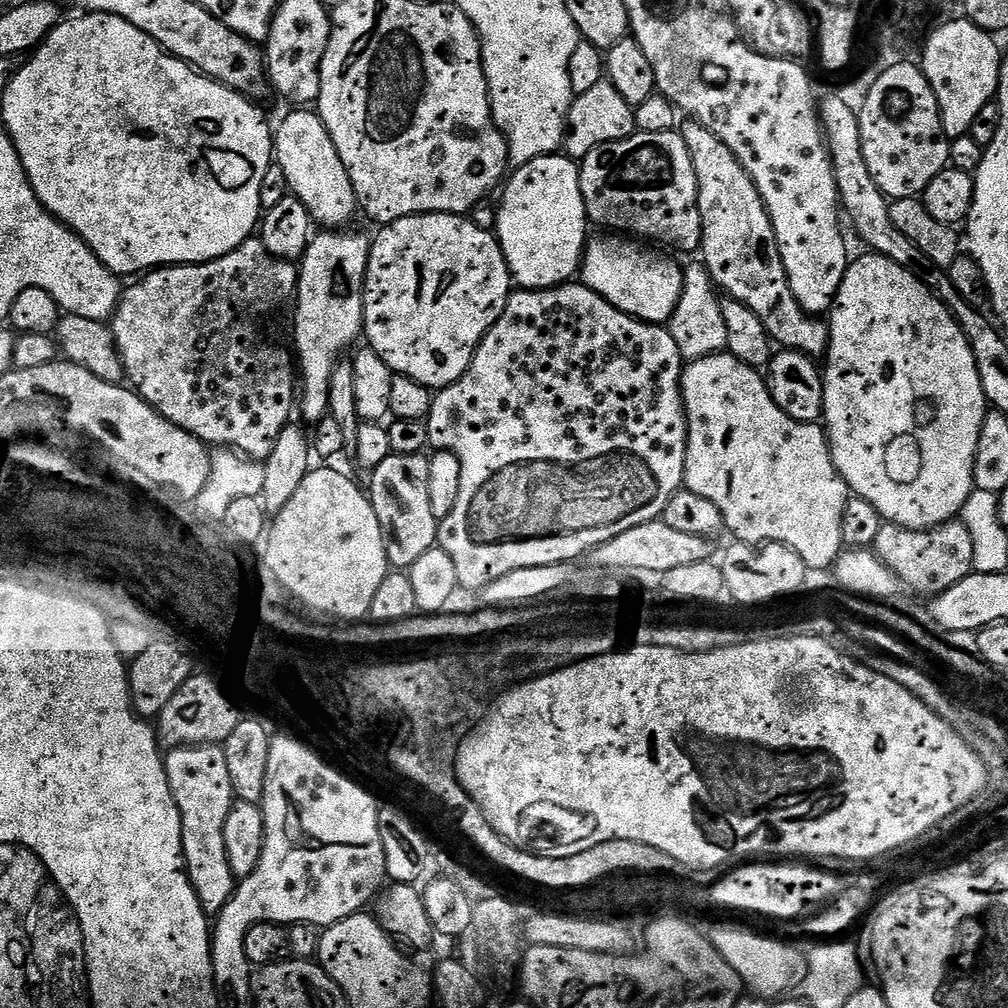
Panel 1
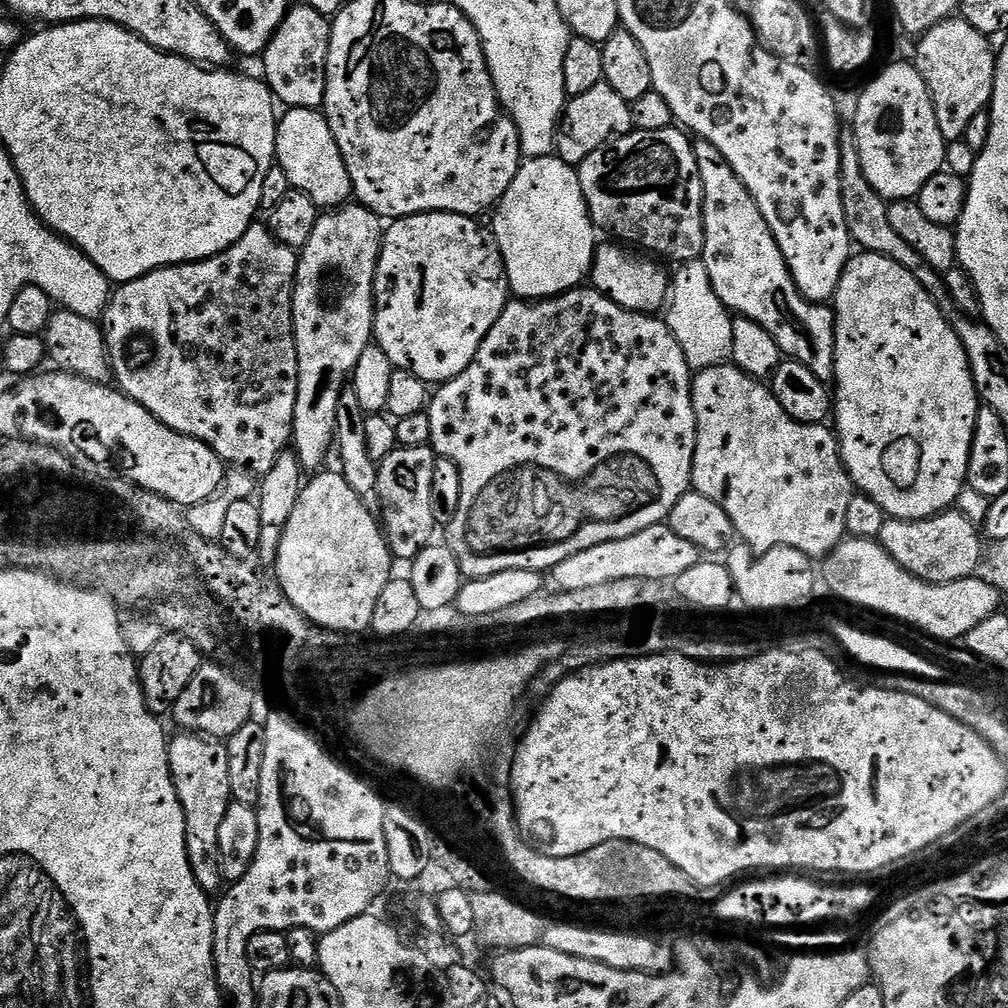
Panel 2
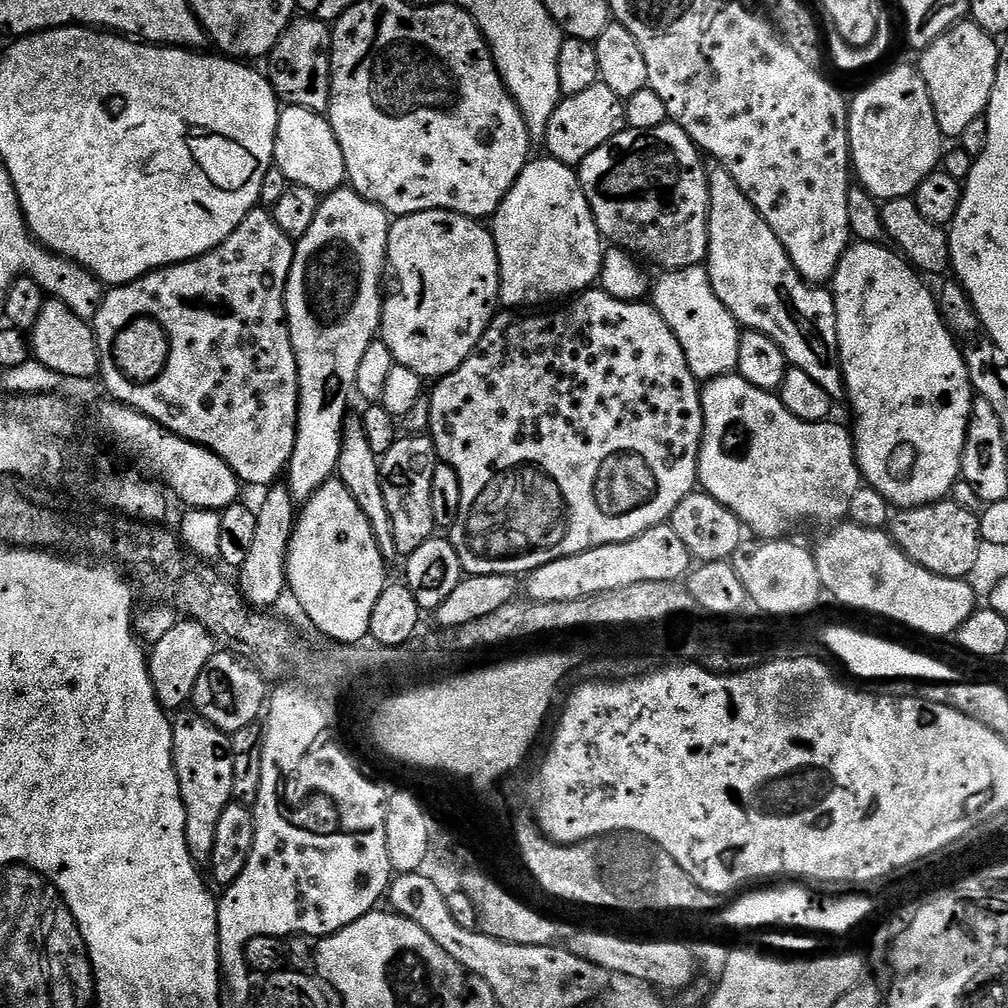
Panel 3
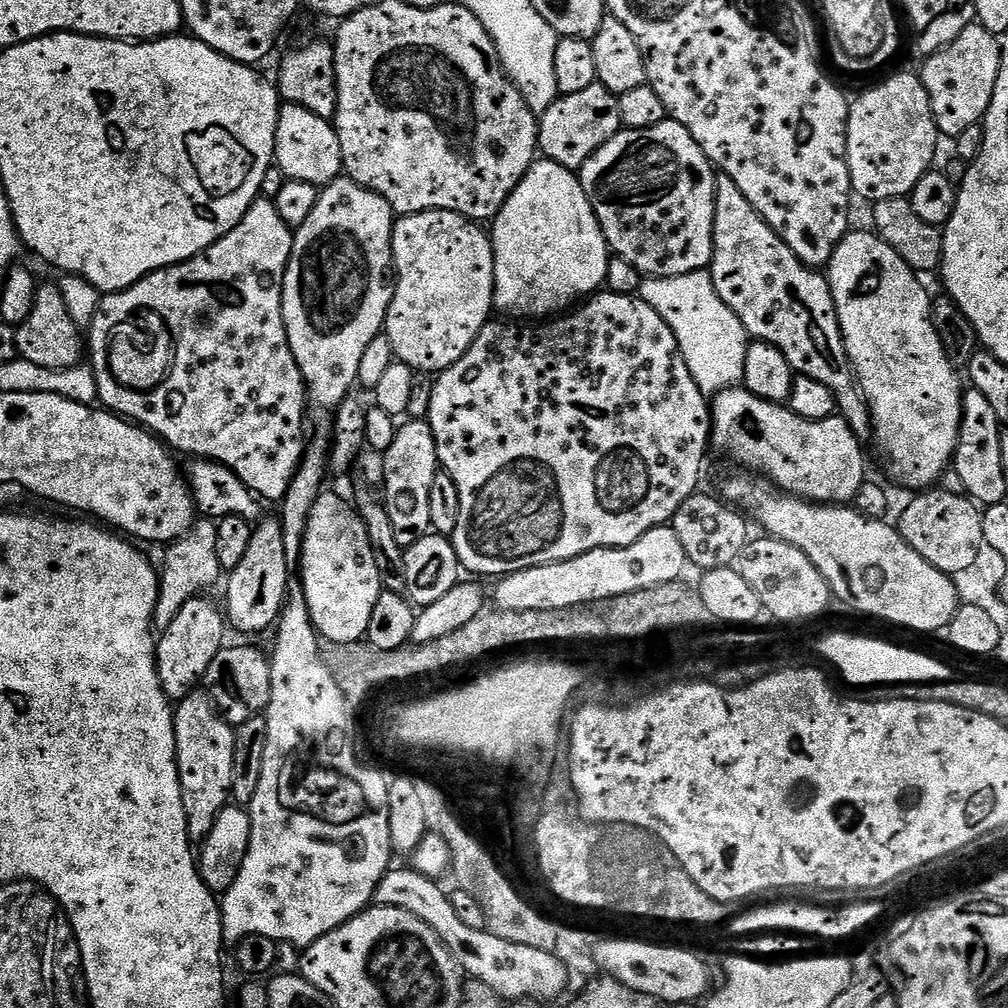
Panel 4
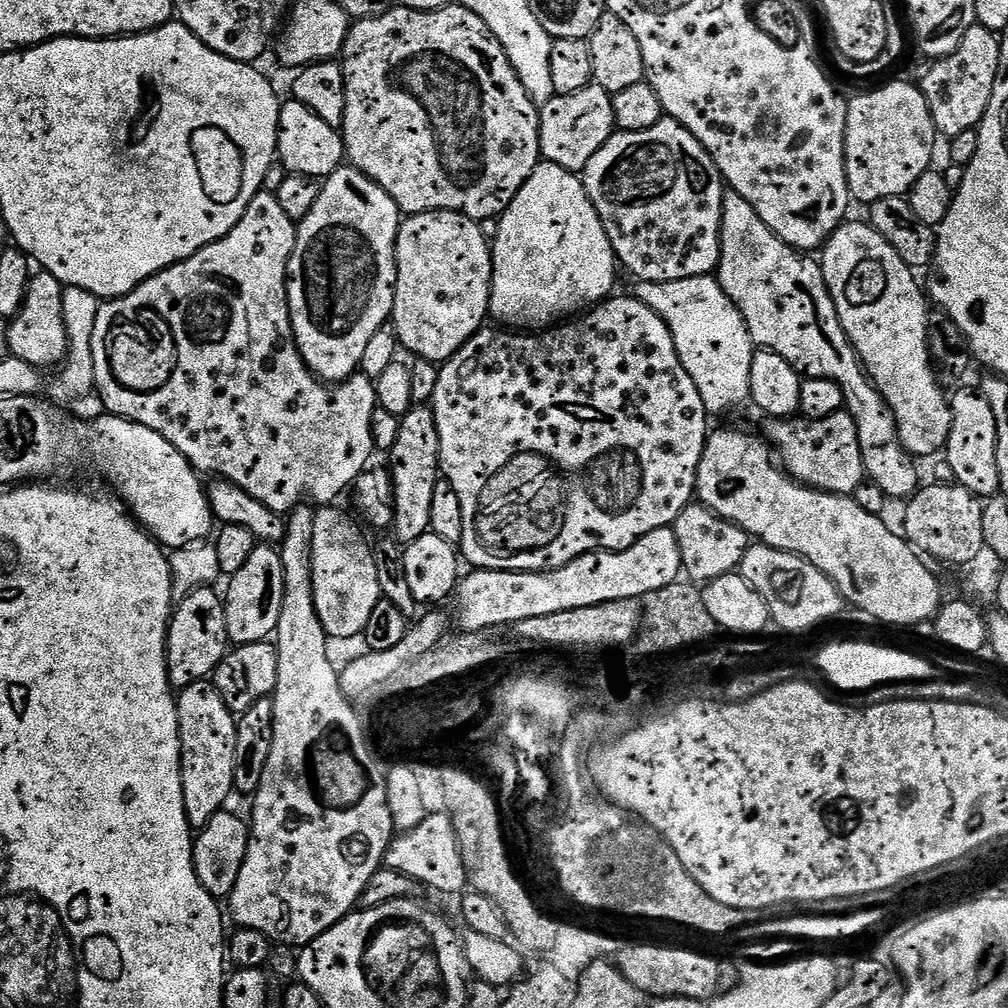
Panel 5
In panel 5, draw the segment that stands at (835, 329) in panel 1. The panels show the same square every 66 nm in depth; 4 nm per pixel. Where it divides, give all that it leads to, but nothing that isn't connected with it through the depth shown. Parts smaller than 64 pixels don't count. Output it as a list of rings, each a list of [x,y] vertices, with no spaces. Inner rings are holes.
[[[845,222],[840,229],[828,239],[822,249],[822,267],[824,280],[832,295],[842,330],[848,335],[852,349],[860,357],[869,380],[876,385],[882,398],[890,406],[896,419],[900,445],[911,452],[913,457],[935,457],[936,451],[948,443],[952,425],[952,405],[949,393],[942,387],[932,362],[932,351],[928,348],[928,314],[929,301],[925,289],[916,281],[917,273],[898,258],[898,250],[878,234],[867,222],[851,224]]]

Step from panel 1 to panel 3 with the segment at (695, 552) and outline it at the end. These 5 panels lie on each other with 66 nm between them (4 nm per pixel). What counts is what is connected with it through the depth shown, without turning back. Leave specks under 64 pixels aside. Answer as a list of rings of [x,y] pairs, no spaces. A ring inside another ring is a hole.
[[[665,522],[621,544],[591,548],[573,556],[558,558],[541,568],[535,568],[526,576],[528,580],[526,596],[527,599],[538,602],[570,602],[590,594],[602,594],[606,590],[634,586],[634,582],[643,580],[679,581],[689,575],[693,564],[691,554],[686,550],[686,546],[682,546],[682,538],[674,534],[671,523]]]

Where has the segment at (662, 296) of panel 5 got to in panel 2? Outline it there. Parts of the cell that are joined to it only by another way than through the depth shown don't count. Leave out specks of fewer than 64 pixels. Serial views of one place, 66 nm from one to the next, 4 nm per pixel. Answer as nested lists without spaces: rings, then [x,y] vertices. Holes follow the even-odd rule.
[[[703,259],[690,260],[679,265],[680,268],[670,280],[666,301],[666,323],[672,337],[682,346],[682,354],[686,354],[686,362],[694,370],[713,368],[725,363],[732,354],[733,313],[714,294],[714,286],[710,282],[710,273],[706,270]]]

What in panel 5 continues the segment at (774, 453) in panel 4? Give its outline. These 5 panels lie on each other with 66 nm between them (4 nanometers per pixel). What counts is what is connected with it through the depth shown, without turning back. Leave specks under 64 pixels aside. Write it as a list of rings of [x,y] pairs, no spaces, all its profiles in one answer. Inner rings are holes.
[[[846,410],[835,412],[834,414],[830,414],[830,418],[822,418],[821,420],[789,418],[786,420],[776,420],[769,424],[772,425],[769,426],[768,433],[766,433],[767,439],[770,441],[771,447],[778,453],[779,463],[783,465],[788,475],[791,476],[793,480],[798,481],[799,484],[804,484],[808,488],[816,488],[819,492],[833,492],[836,496],[852,496],[858,490],[858,486],[864,483],[866,477],[864,474],[864,463],[862,462],[862,450],[858,450],[858,430]]]

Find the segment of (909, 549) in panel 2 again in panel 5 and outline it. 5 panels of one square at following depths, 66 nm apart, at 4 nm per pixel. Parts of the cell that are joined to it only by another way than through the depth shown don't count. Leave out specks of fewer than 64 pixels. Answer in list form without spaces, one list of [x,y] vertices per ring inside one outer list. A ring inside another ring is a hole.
[[[932,482],[929,485],[929,488],[921,487],[916,495],[907,501],[903,535],[913,548],[921,553],[929,552],[934,559],[941,560],[944,564],[972,565],[981,559],[986,548],[982,525],[983,501],[957,483]]]

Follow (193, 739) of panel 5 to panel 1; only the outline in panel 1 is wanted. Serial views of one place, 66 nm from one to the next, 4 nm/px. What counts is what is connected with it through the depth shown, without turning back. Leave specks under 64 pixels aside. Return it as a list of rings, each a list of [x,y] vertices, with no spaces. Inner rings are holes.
[[[214,744],[174,748],[164,756],[164,769],[178,806],[178,814],[182,818],[184,866],[205,916],[215,918],[220,915],[226,902],[230,902],[238,883],[226,858],[224,837],[226,818],[230,818],[234,803],[226,754],[223,747]]]

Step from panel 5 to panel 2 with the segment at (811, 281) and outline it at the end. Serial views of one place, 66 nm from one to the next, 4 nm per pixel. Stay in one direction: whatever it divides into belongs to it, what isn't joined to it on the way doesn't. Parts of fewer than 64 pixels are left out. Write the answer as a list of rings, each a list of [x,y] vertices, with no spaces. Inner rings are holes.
[[[697,139],[694,144],[696,161],[698,162],[698,178],[702,178],[704,191],[704,254],[703,261],[710,273],[710,282],[714,286],[714,294],[728,307],[728,311],[736,316],[744,316],[752,320],[774,342],[778,342],[781,353],[789,360],[802,362],[806,370],[818,374],[822,381],[831,381],[834,377],[834,350],[836,349],[836,314],[828,304],[815,304],[806,298],[794,286],[794,278],[786,266],[786,258],[782,258],[782,250],[778,250],[778,242],[774,242],[774,234],[762,218],[762,210],[758,210],[758,202],[742,186],[742,178],[730,170],[730,162],[722,158],[717,147],[710,142]]]

